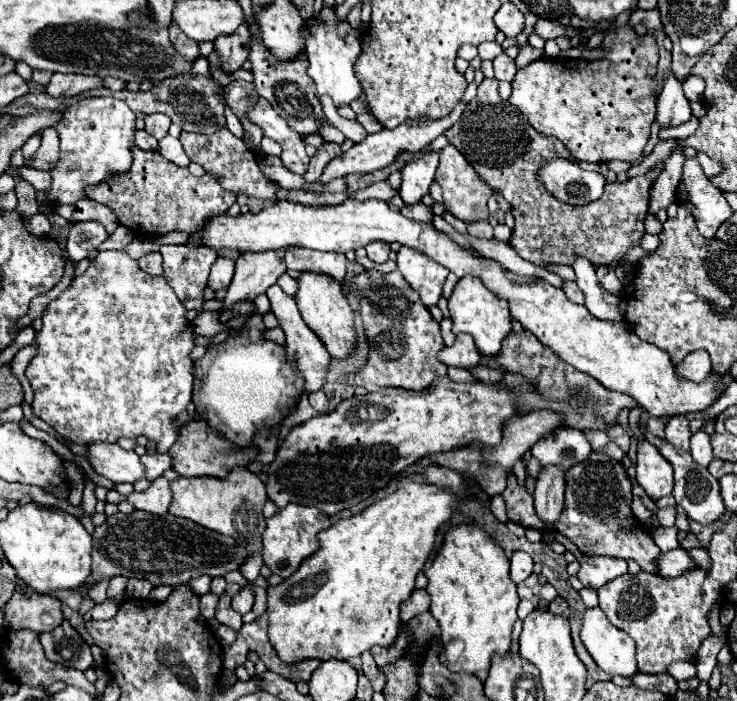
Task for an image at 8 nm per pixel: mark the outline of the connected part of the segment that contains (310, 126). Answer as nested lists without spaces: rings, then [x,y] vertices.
[[[256,42],[252,44],[250,48],[250,62],[254,64],[254,86],[256,86],[256,92],[258,96],[266,98],[272,108],[284,116],[284,120],[288,122],[288,126],[298,132],[300,136],[308,136],[308,134],[314,134],[318,128],[320,128],[320,120],[322,120],[322,106],[320,106],[320,100],[316,98],[316,86],[312,84],[312,78],[308,76],[308,60],[306,56],[298,56],[296,62],[278,62],[270,52],[268,48],[264,48],[262,42]]]

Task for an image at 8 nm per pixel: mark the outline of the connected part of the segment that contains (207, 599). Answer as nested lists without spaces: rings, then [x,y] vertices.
[[[212,592],[200,596],[200,612],[202,612],[202,616],[204,616],[206,620],[212,620],[212,618],[214,618],[218,600],[220,600],[220,598],[218,598],[216,594],[212,594]]]

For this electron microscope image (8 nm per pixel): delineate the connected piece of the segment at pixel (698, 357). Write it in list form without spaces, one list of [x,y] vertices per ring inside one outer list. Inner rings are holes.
[[[704,350],[690,352],[676,368],[678,368],[678,374],[680,374],[682,378],[694,380],[694,382],[704,380],[704,378],[712,372],[712,368],[710,368],[710,356],[708,356],[708,352],[704,352]]]

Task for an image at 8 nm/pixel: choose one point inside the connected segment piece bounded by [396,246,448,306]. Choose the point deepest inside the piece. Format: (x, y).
(426, 276)

